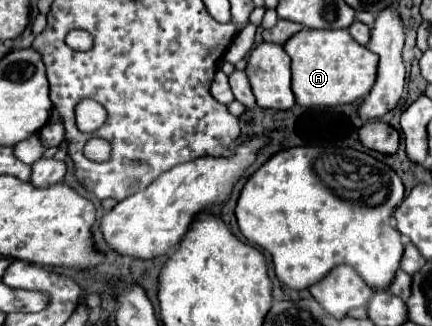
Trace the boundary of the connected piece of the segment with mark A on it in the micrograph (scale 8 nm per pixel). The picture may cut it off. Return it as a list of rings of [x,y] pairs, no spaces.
[[[302,28],[284,44],[284,48],[292,58],[292,88],[300,106],[352,104],[368,94],[374,84],[378,56],[358,44],[348,30]]]

